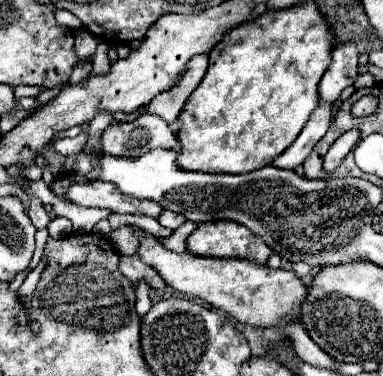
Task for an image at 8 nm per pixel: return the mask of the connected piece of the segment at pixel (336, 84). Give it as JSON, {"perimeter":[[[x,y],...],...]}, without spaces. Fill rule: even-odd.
{"perimeter":[[[341,42],[331,52],[331,64],[319,82],[319,96],[323,102],[337,102],[343,88],[351,86],[359,72],[357,72],[359,52],[353,42]]]}

